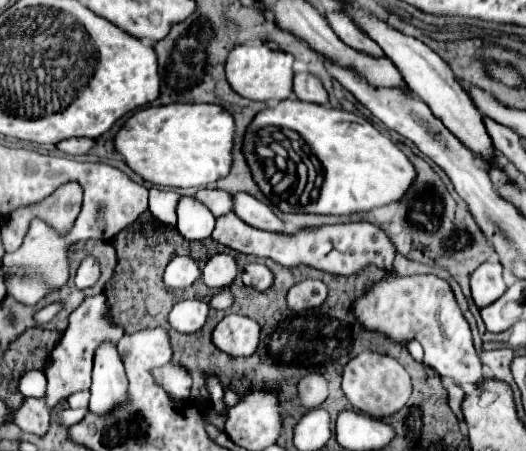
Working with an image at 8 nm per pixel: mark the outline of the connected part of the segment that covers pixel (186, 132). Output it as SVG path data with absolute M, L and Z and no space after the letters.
M168 104L138 110L114 138L118 154L144 180L158 186L206 186L230 172L234 116L218 104Z

